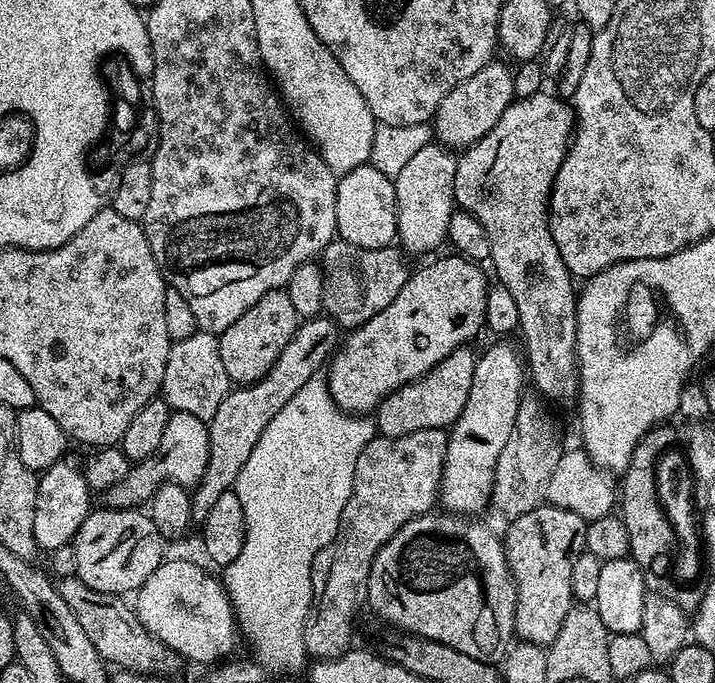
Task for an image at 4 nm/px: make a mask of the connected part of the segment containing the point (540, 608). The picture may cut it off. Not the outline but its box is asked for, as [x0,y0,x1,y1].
[502,506,587,646]

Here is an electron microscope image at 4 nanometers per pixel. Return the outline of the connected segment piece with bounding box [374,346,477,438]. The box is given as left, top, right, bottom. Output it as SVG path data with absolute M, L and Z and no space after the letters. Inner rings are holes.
M468 346L454 349L425 376L420 376L417 380L403 384L398 390L391 392L376 407L374 423L377 433L390 438L402 438L418 430L451 429L452 423L466 406L466 398L470 398L470 382L474 382L477 353L471 352L470 349Z

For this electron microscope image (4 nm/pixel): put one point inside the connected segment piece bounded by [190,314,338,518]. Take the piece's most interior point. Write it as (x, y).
(234, 429)

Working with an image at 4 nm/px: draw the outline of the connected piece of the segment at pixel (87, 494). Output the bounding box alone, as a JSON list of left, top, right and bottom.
[34,455,94,554]

